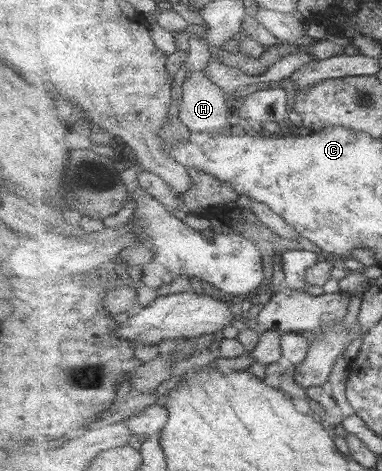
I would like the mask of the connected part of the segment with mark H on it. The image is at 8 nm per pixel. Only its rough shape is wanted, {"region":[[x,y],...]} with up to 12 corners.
{"region":[[188,70],[180,120],[195,133],[226,132],[230,100],[203,70]]}

